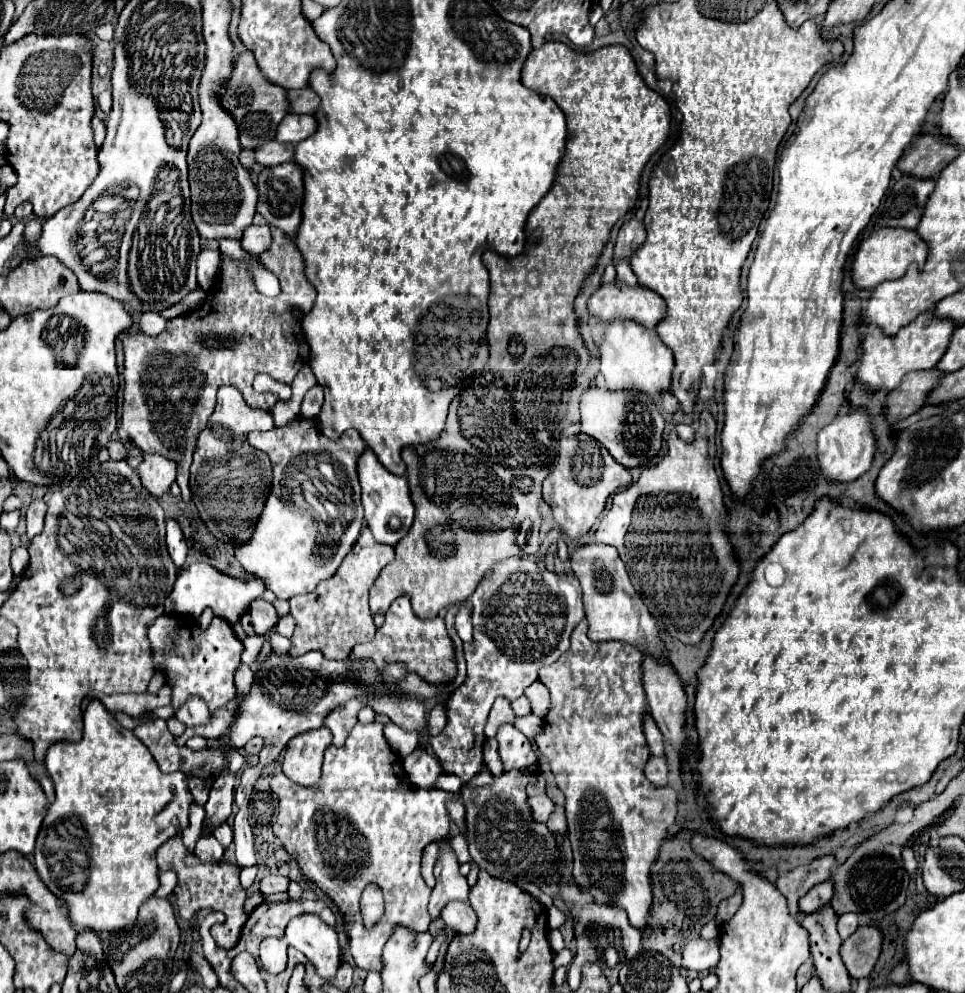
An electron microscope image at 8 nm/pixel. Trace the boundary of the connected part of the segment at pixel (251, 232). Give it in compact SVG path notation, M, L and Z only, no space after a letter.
M251 225L251 227L245 229L245 233L243 233L241 247L243 247L245 251L253 253L253 255L265 253L265 251L271 247L271 227L269 227L269 225L263 225L263 227Z

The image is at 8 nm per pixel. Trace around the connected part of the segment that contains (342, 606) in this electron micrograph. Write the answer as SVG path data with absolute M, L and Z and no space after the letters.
M363 529L359 541L353 545L351 553L347 553L341 567L331 579L321 581L315 591L307 595L297 595L289 601L291 615L297 621L289 653L303 655L307 651L321 651L325 657L331 659L347 659L357 643L371 641L377 627L369 611L369 589L375 583L379 571L393 559L395 549L391 545L377 543L371 531Z

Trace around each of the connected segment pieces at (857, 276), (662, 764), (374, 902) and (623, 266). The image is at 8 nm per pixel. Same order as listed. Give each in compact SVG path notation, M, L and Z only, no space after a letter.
M875 229L867 239L861 241L855 259L853 259L853 283L861 289L873 289L883 281L899 279L907 273L909 265L917 265L919 269L927 263L927 243L919 233L911 229Z
M651 757L651 761L645 767L645 775L647 779L655 785L655 787L665 787L667 785L667 759L665 757Z
M369 883L365 887L365 891L361 893L359 913L361 913L363 925L367 929L371 929L383 917L383 913L385 913L385 909L383 909L383 893L375 883Z
M627 261L615 263L615 269L617 269L617 281L619 281L619 283L631 285L631 287L637 287L637 285L639 285L639 283L637 283L637 277L633 275L633 271L631 271L631 267L629 267Z

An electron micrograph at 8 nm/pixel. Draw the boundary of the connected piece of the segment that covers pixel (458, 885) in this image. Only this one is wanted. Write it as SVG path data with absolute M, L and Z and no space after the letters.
M439 841L439 845L441 845L441 857L435 865L437 885L433 887L429 901L429 913L433 919L439 917L443 905L447 905L449 901L467 901L471 891L467 879L459 873L459 861L455 861L455 855L451 853L447 841Z

